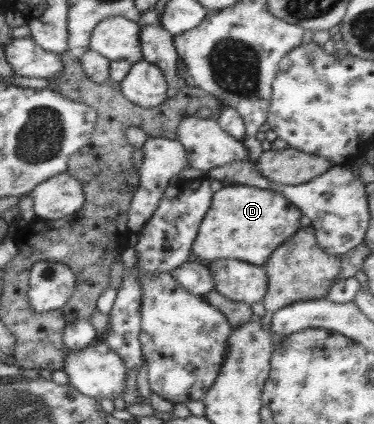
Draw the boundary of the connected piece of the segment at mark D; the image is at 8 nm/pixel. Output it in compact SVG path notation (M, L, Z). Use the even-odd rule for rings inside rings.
M227 184L218 191L213 192L213 199L211 202L211 207L208 209L204 220L200 223L198 227L198 234L194 239L194 244L192 245L192 258L198 258L202 260L216 260L216 259L236 259L241 260L250 264L255 264L258 266L264 266L265 262L269 260L270 255L278 248L279 244L286 242L300 227L300 217L303 214L298 210L297 206L294 206L287 198L284 198L278 191L272 189L261 189L258 187L248 186L248 185L236 185L236 184Z

